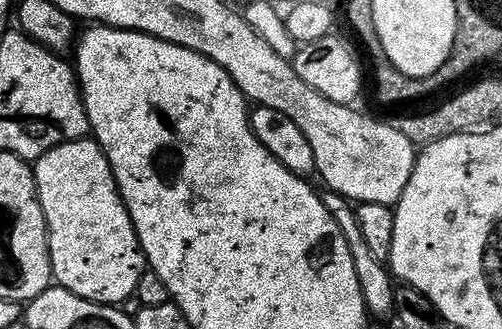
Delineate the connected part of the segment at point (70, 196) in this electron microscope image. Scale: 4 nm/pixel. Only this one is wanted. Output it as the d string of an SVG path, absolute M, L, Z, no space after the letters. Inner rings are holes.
M90 136L79 137L75 141L62 141L35 158L33 172L35 190L47 224L52 278L62 288L73 291L73 295L102 305L118 306L123 303L119 301L130 298L137 287L137 279L141 279L143 274L145 258L102 147Z

